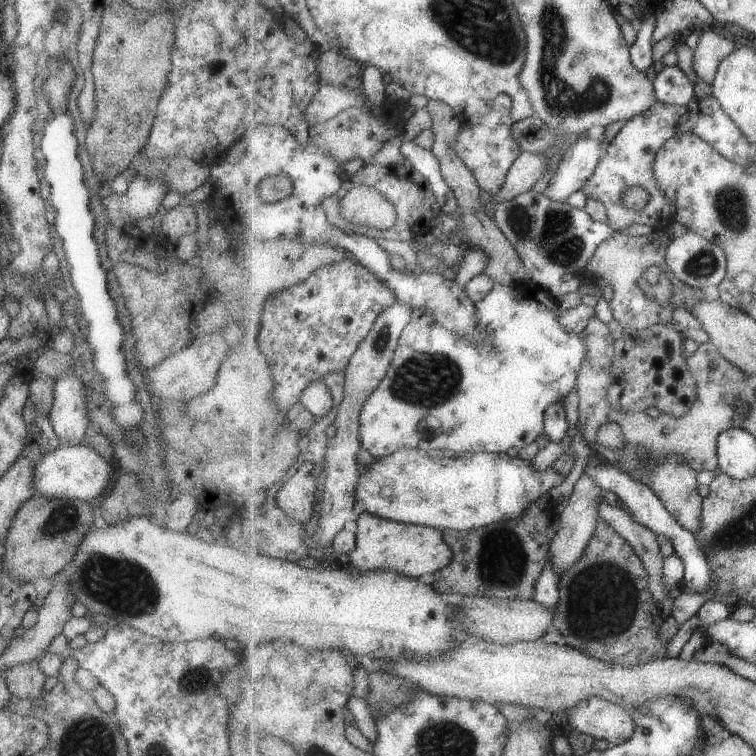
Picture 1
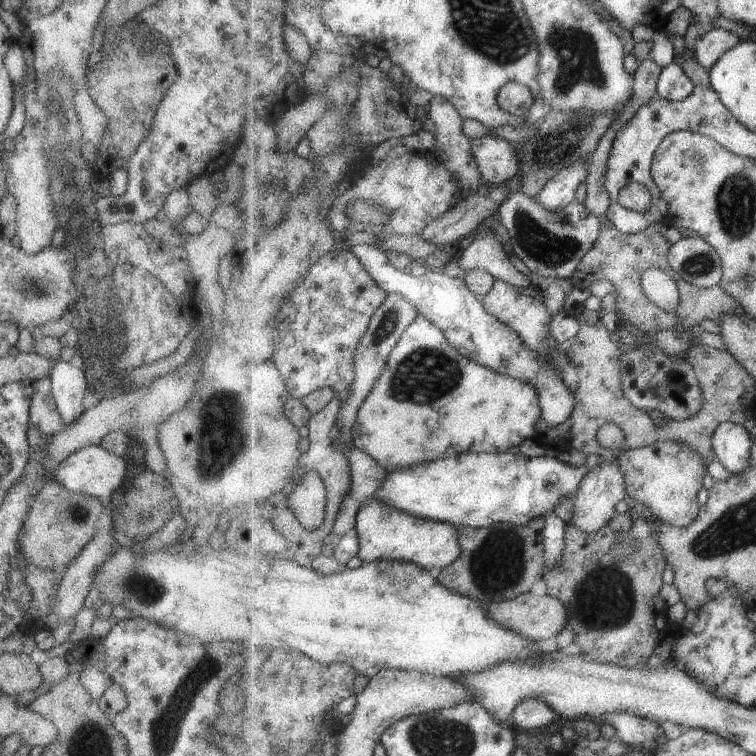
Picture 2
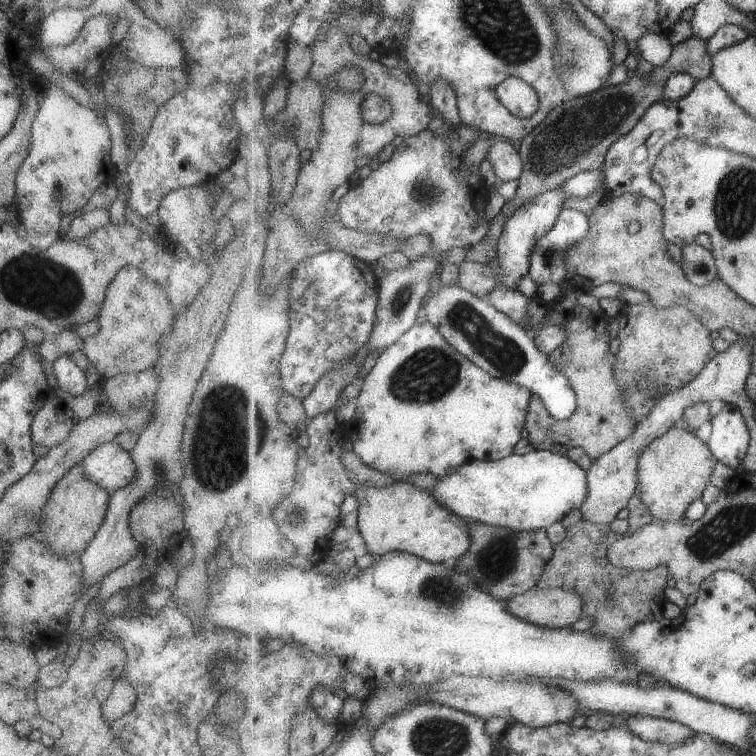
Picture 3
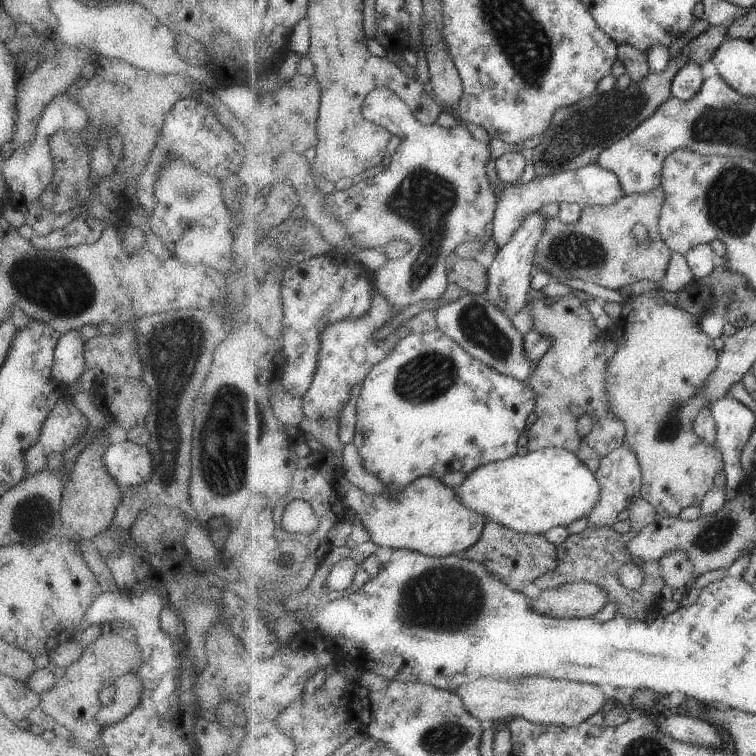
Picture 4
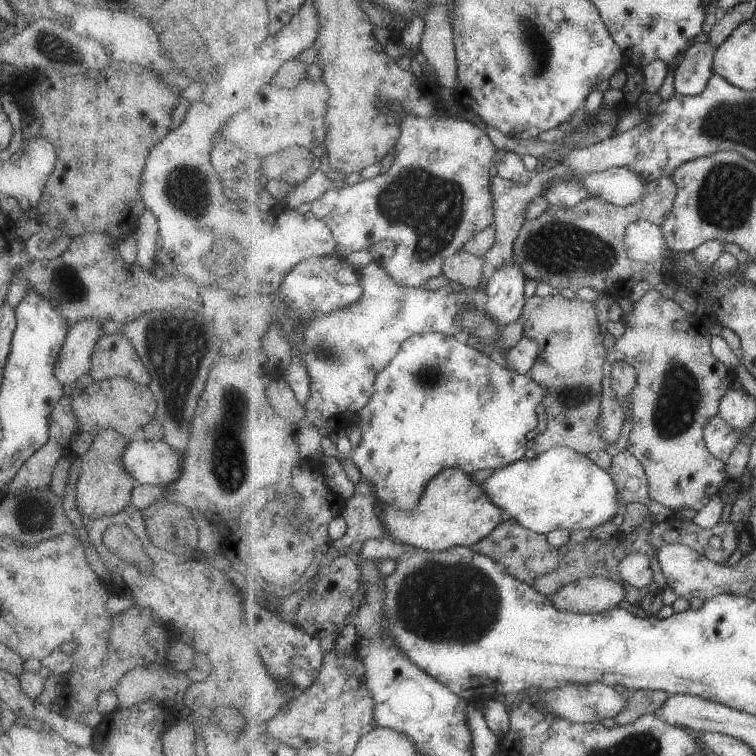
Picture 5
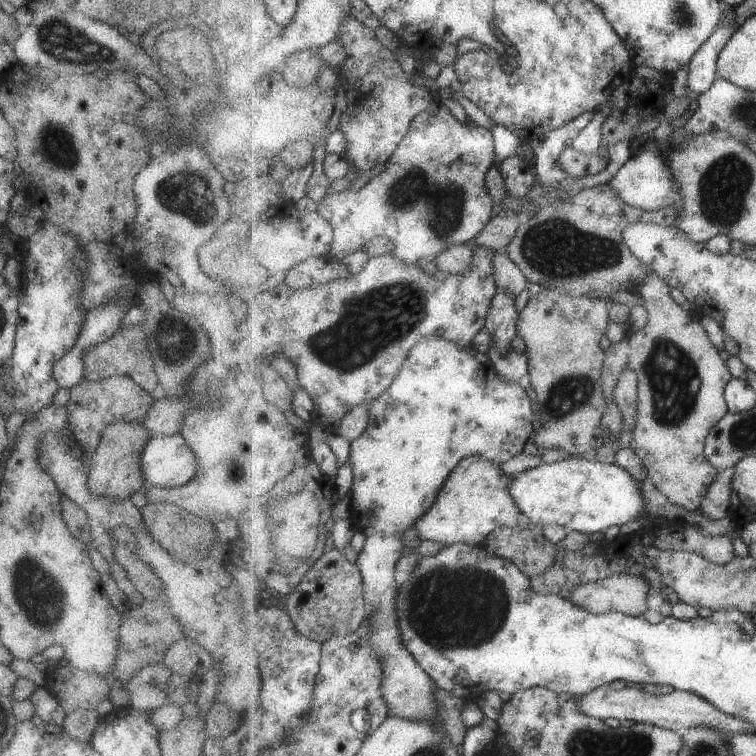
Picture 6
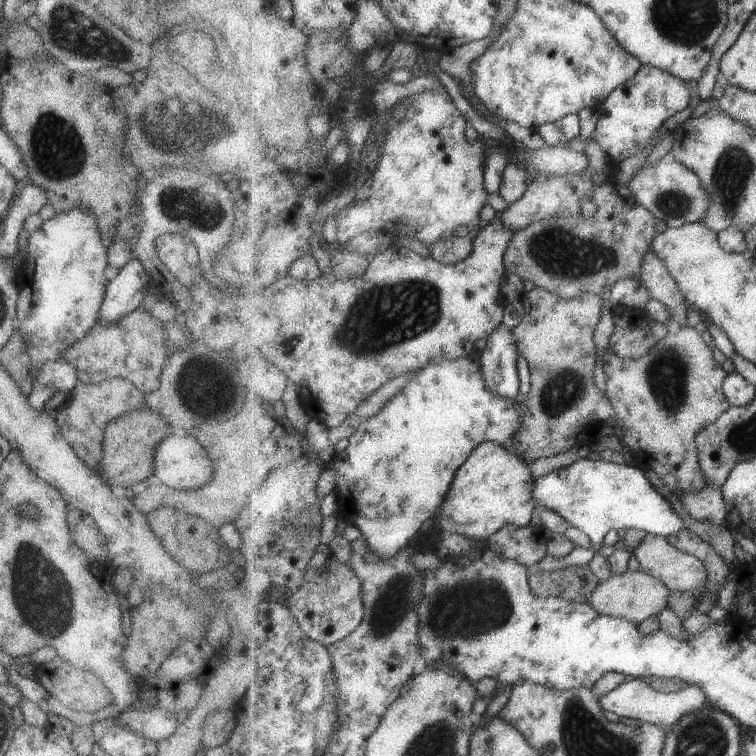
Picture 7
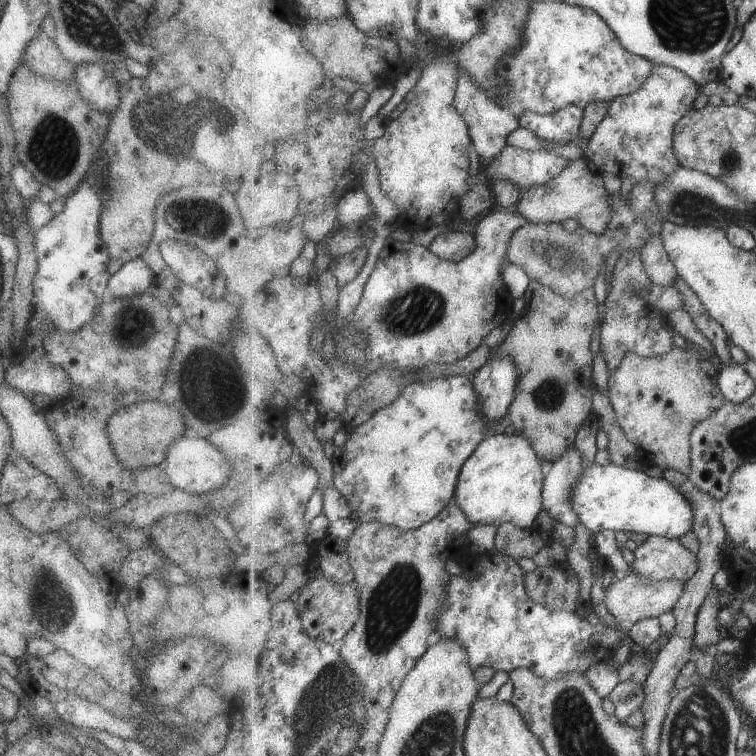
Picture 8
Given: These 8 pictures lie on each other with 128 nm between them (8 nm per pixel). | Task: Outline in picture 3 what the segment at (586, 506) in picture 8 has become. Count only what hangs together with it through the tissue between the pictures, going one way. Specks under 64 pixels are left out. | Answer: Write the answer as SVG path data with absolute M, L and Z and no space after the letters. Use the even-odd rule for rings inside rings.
M535 449L496 461L472 460L439 478L431 491L453 512L474 522L509 527L518 531L549 528L569 512L580 510L590 494L588 471L568 454Z

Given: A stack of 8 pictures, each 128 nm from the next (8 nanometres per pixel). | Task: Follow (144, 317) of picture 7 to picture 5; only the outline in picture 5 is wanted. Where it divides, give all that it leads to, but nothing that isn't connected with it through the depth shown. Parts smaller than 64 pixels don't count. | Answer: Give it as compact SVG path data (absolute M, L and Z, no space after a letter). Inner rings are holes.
M117 333L97 338L90 356L88 374L95 382L119 376L145 387L148 387L150 380L131 342Z

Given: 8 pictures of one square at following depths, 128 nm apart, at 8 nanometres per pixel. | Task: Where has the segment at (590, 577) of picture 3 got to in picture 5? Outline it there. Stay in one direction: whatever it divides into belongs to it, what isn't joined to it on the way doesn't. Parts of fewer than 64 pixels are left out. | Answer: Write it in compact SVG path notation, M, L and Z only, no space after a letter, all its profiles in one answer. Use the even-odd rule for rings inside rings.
M647 514L645 522L639 527L636 527L633 532L629 534L618 533L614 535L609 540L604 540L603 538L596 538L595 536L590 536L583 542L569 542L565 544L561 549L560 553L562 555L562 564L560 568L549 575L540 577L535 583L534 588L541 592L543 595L552 596L557 592L558 589L569 583L578 581L579 579L584 579L585 577L603 577L611 578L619 584L625 586L625 600L633 604L633 606L639 607L641 599L647 594L659 595L662 591L668 586L665 574L661 568L659 561L659 556L657 556L657 551L651 542L649 542L649 536L651 536L651 530L655 528L657 521L654 519L653 514ZM641 553L647 554L651 558L652 568L654 571L654 580L649 584L649 586L643 589L633 588L629 586L627 582L622 581L621 576L619 575L619 564L625 559L628 558L631 554Z

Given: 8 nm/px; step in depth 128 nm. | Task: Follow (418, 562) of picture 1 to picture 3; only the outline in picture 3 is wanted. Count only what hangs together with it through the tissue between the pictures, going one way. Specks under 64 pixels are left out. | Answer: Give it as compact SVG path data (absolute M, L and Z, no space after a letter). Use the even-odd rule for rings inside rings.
M398 480L385 487L363 485L358 487L354 494L360 502L357 528L365 540L367 552L377 558L390 552L401 551L423 557L432 563L453 563L471 548L471 521L442 505L436 496L427 489L414 486L404 480Z

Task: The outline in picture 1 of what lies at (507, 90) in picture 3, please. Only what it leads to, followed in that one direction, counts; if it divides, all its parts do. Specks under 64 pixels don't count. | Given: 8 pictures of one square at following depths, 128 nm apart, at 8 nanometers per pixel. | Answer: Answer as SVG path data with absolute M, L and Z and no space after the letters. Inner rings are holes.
M510 94L499 95L494 100L490 114L485 115L482 119L473 120L470 127L463 127L454 144L456 153L477 177L482 190L487 191L492 196L502 189L515 160L522 155L521 146L511 136L511 128L513 128L514 123L511 114L513 107L514 100Z

